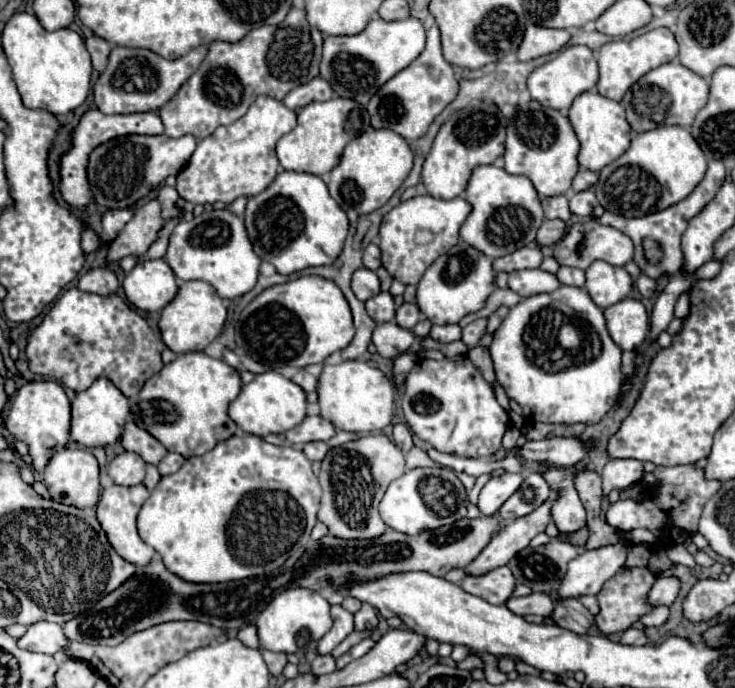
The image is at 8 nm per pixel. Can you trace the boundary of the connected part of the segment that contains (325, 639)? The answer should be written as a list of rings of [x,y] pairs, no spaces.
[[[331,605],[331,617],[333,627],[319,639],[319,655],[331,653],[353,631],[353,615],[341,605]]]

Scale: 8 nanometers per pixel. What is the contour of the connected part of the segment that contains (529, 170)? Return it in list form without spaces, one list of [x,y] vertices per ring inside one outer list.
[[[531,101],[527,107],[519,107],[515,117],[511,117],[507,125],[505,139],[505,171],[511,175],[525,175],[531,179],[533,187],[539,195],[553,197],[569,191],[575,173],[579,171],[577,163],[579,141],[567,119],[557,109],[545,107],[539,101]]]

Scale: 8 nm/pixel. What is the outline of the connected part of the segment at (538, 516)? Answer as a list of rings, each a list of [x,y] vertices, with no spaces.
[[[557,493],[549,495],[549,499],[537,507],[533,513],[515,519],[507,525],[503,525],[495,535],[491,537],[491,543],[477,555],[477,559],[471,563],[471,567],[465,573],[473,575],[483,575],[495,567],[507,565],[523,547],[529,545],[529,541],[537,535],[543,533],[547,523],[551,523],[551,507],[557,499]]]

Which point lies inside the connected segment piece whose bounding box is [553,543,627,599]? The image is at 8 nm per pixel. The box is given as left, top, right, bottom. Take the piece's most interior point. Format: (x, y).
(586, 575)

